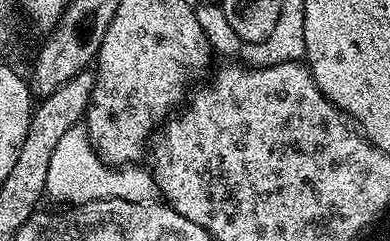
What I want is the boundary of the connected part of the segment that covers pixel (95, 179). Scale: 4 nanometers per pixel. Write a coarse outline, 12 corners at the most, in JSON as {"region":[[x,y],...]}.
{"region":[[84,124],[71,127],[47,179],[73,181],[78,202],[153,203],[141,167],[110,167]]}

